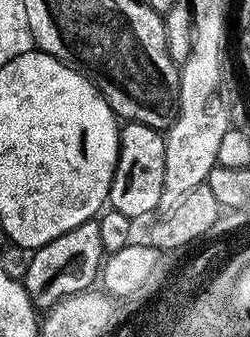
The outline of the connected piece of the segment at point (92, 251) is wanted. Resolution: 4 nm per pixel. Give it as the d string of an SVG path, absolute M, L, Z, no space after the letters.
M99 221L83 222L78 224L78 228L70 228L70 232L50 240L50 244L31 251L29 258L32 259L29 260L24 274L22 273L22 281L29 292L64 290L60 292L65 295L81 294L95 283L92 282L95 278L97 281L105 257Z

